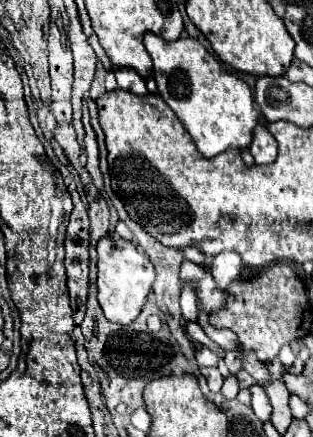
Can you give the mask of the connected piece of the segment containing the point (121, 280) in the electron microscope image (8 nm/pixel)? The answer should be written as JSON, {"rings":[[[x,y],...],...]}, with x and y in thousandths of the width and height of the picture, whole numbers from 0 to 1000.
{"rings":[[[355,538],[329,542],[310,561],[310,579],[316,579],[316,597],[310,597],[310,616],[316,616],[310,684],[316,684],[316,698],[348,735],[412,744],[450,716],[463,684],[482,666],[482,652],[495,638],[489,606],[463,579],[450,579],[419,551],[399,551],[387,542],[355,542]]]}

